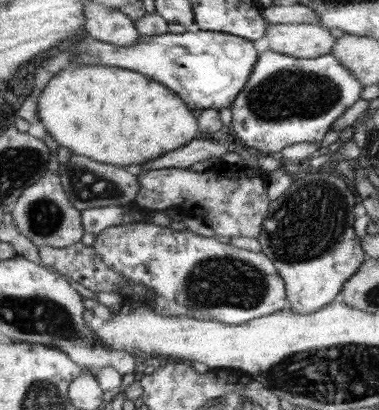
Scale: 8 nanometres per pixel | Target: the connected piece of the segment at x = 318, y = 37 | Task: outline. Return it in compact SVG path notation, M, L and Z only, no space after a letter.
M320 23L269 24L264 36L269 41L270 51L302 59L331 54L338 41Z

